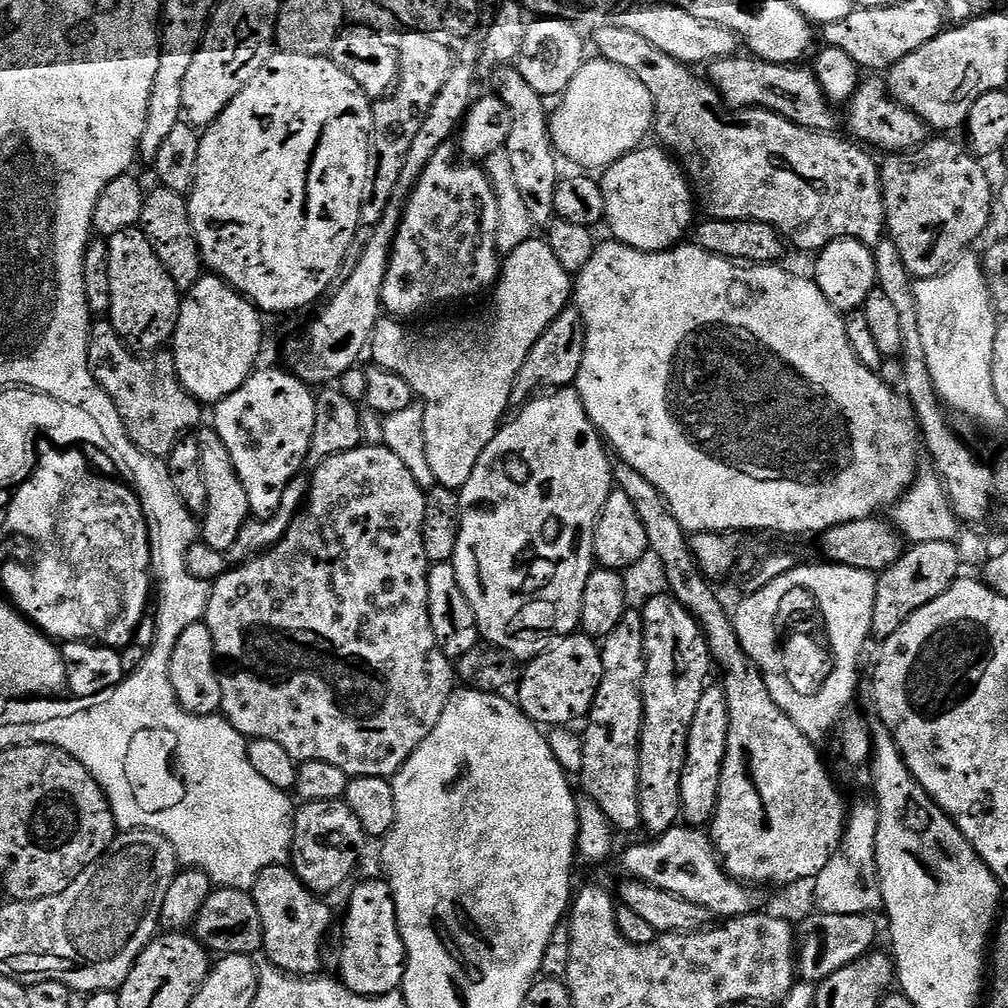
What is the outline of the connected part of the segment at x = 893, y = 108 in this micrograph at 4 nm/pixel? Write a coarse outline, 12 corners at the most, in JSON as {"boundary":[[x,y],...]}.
{"boundary":[[883,79],[861,83],[846,106],[861,145],[911,152],[930,129],[888,93]]}

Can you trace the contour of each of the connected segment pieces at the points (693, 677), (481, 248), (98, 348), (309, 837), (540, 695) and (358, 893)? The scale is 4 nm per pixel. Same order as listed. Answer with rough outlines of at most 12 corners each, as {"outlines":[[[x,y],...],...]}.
{"outlines":[[[650,598],[640,827],[681,823],[690,722],[714,672],[700,623]],[[443,144],[404,206],[389,317],[500,279],[483,167]],[[107,319],[88,365],[128,436],[167,458],[201,423],[171,351],[137,354]],[[343,800],[305,803],[290,867],[317,894],[352,876],[366,837]],[[573,634],[523,665],[514,696],[534,723],[589,715],[601,645]],[[387,879],[348,900],[339,979],[381,996],[404,983],[404,943]]]}

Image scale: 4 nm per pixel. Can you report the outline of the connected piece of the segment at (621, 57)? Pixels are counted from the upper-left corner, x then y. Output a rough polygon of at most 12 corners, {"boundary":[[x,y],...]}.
{"boundary":[[618,22],[655,135],[711,219],[791,247],[885,235],[880,164],[859,143],[729,108]]}

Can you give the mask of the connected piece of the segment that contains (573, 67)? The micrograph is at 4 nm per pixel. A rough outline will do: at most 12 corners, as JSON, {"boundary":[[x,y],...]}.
{"boundary":[[536,18],[520,47],[522,78],[559,97],[584,65],[581,29]]}

